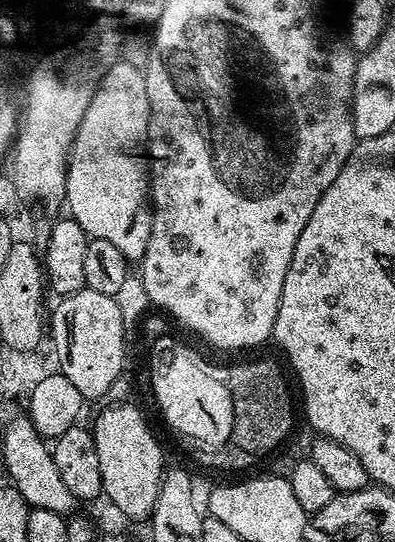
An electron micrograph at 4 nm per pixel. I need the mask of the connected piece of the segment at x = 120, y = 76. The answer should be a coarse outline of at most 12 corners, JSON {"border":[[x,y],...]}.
{"border":[[143,69],[96,85],[66,210],[139,263],[150,240]]}

